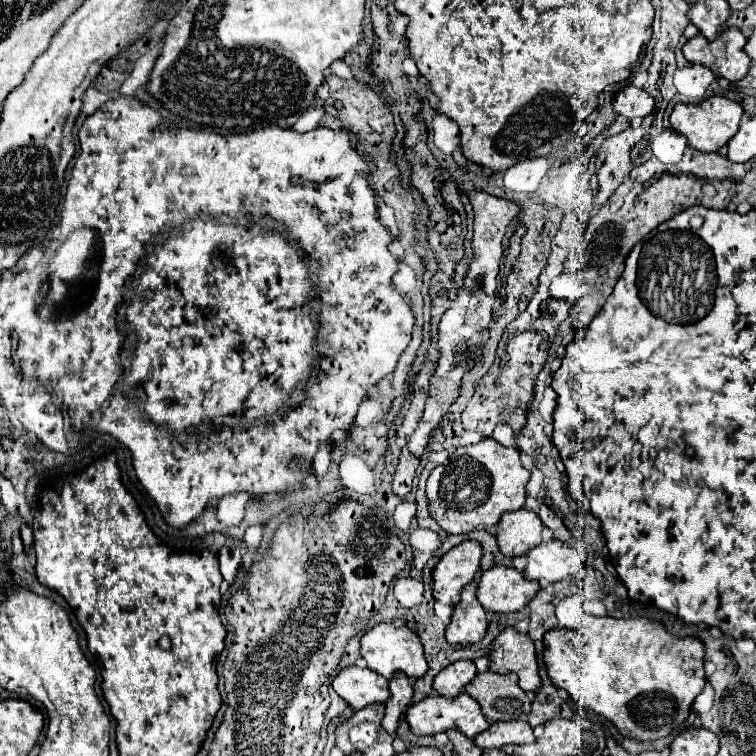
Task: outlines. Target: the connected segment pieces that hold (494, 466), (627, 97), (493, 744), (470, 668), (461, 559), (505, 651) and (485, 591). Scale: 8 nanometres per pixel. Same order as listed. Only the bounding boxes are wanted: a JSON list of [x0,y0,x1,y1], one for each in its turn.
[[427,438,531,534],[613,84,655,120],[475,720,535,748],[433,660,477,698],[433,540,481,606],[489,628,541,692],[477,566,539,612]]

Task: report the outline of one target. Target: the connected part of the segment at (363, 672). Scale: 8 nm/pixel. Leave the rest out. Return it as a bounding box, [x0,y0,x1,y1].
[331,666,389,710]

